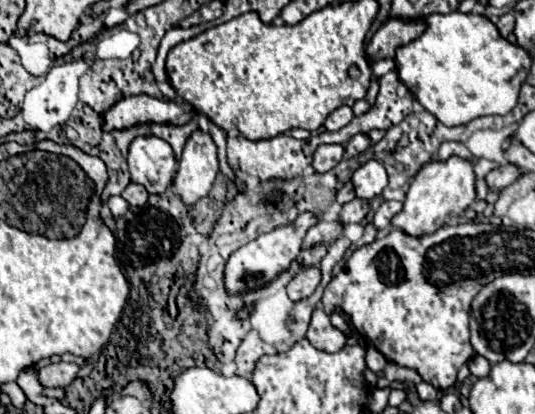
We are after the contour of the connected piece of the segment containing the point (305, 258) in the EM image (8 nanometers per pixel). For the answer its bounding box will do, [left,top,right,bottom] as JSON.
[297,244,327,268]

